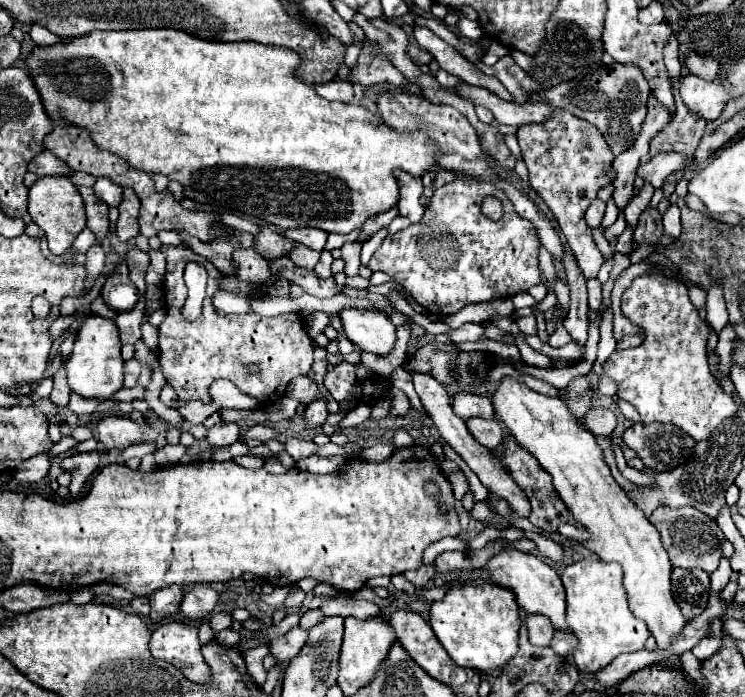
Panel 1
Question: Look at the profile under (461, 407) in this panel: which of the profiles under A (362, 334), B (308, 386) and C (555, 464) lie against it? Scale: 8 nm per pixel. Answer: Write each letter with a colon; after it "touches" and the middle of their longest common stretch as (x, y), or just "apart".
A: apart
B: apart
C: touches (492, 406)

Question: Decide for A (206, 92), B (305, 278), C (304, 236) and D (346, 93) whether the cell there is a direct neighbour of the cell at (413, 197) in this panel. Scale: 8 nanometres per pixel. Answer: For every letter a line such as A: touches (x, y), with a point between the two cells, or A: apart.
A: touches (398, 181)
B: apart
C: apart
D: apart

